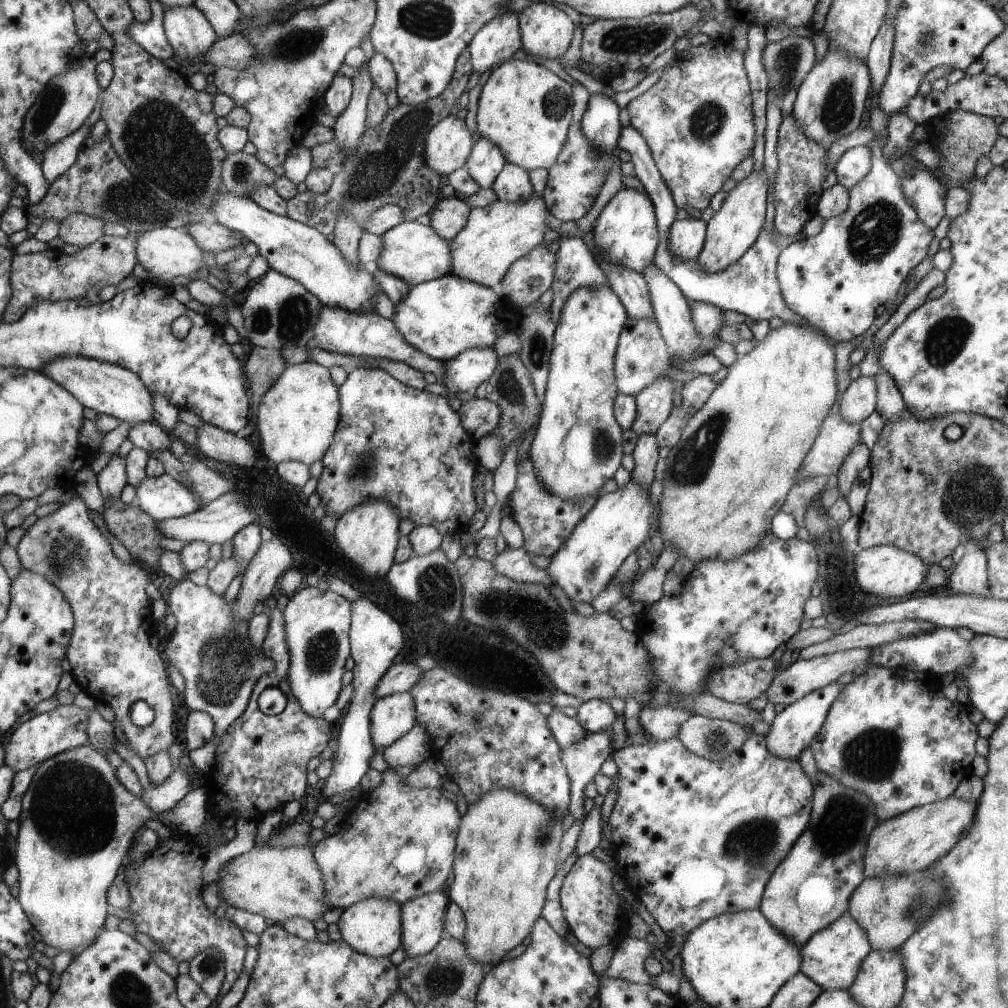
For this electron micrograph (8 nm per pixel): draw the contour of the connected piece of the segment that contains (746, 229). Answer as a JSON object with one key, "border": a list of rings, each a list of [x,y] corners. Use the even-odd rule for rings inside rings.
{"border":[[[752,171],[735,188],[728,193],[720,210],[715,212],[707,223],[706,244],[695,258],[696,262],[707,272],[717,273],[728,269],[743,257],[762,233],[766,212],[767,180],[763,171]]]}

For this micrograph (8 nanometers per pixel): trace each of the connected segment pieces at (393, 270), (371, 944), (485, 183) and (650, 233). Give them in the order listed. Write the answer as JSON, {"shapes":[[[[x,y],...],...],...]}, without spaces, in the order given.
{"shapes":[[[[403,220],[381,237],[383,249],[381,255],[375,260],[378,268],[405,280],[410,286],[451,274],[451,242],[444,240],[430,225]]],[[[370,897],[358,901],[348,909],[344,909],[338,920],[341,940],[347,942],[355,951],[371,957],[389,957],[403,944],[403,907],[400,903]]],[[[481,137],[471,150],[466,166],[479,188],[490,188],[507,163],[503,150],[496,143]]],[[[626,187],[613,195],[607,206],[602,209],[593,226],[593,233],[593,242],[602,259],[639,273],[655,262],[655,254],[661,241],[658,216],[655,214],[651,198],[648,194]]]]}

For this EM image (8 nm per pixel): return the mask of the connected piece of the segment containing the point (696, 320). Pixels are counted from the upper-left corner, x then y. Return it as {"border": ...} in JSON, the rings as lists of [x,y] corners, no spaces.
{"border":[[[702,301],[693,302],[690,308],[694,326],[703,338],[701,356],[711,354],[711,350],[722,341],[718,336],[718,330],[724,326],[724,311],[720,307]]]}

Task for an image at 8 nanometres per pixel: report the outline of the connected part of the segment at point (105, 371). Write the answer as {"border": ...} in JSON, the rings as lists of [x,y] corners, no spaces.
{"border":[[[58,357],[42,371],[71,390],[86,408],[132,424],[155,421],[154,394],[139,375],[128,367],[88,357]]]}

